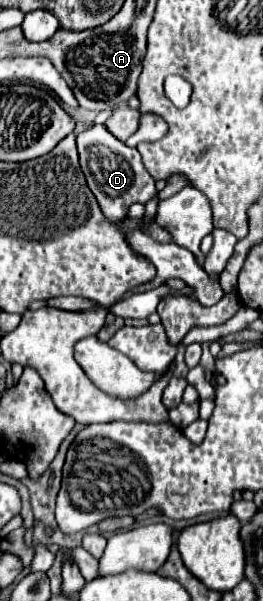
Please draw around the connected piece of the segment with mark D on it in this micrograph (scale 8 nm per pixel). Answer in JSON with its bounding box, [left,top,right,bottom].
[78,124,156,224]

